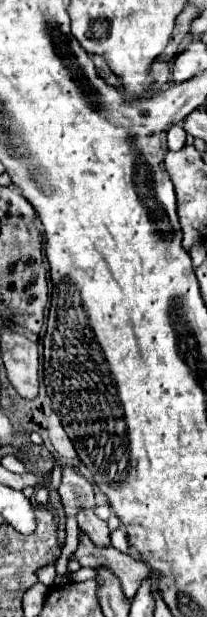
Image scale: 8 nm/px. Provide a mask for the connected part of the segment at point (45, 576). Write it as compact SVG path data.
M43 567L43 569L39 569L37 571L37 577L39 577L39 581L43 583L43 585L47 585L47 587L51 587L53 583L55 583L55 577L57 577L57 571L55 571L55 567Z

